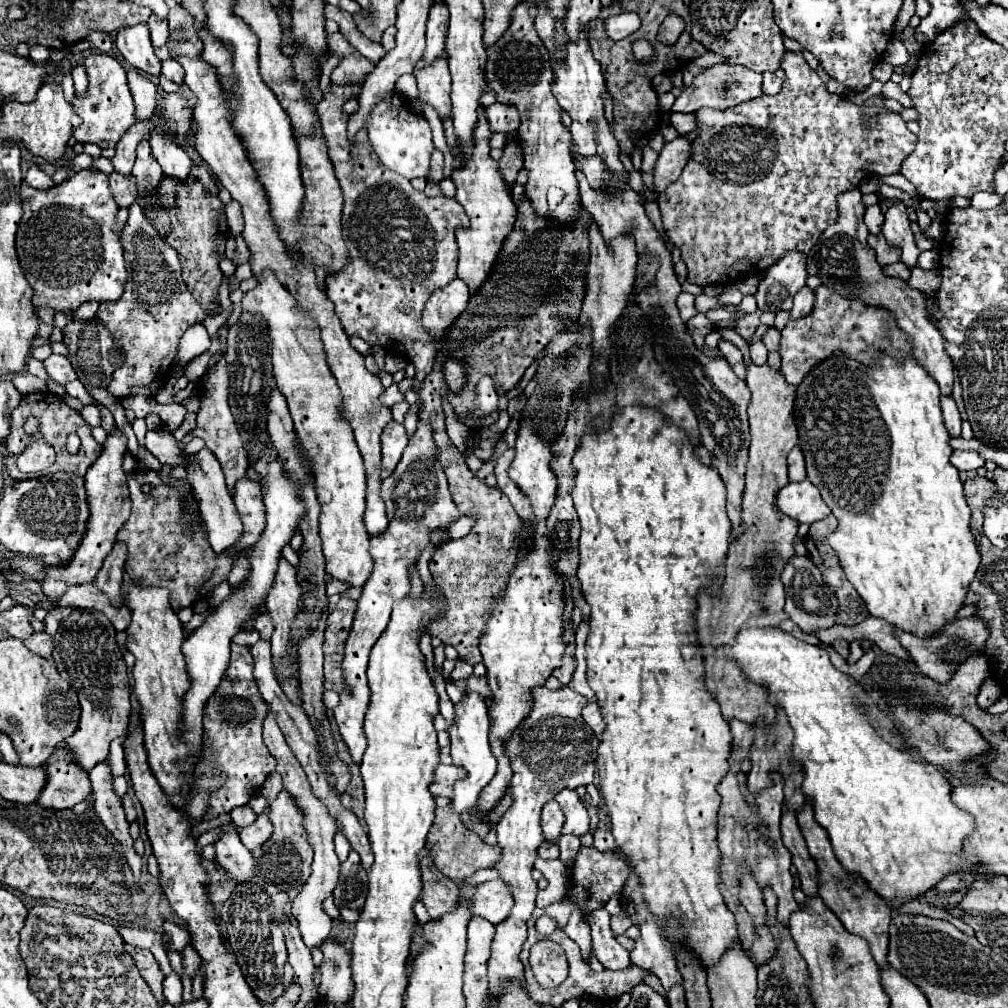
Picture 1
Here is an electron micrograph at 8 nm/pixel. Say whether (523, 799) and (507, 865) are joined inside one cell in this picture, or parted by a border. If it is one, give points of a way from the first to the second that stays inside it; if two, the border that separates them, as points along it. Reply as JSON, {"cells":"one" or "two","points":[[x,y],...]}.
{"cells":"one","points":[[514,832]]}

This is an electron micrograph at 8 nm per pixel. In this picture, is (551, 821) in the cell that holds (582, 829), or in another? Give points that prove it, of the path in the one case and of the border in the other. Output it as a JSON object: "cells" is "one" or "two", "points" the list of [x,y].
{"cells":"two","points":[[554,798],[558,802],[558,805],[560,806],[560,809],[562,809],[562,813],[565,817],[565,823],[563,824],[561,835]]}

